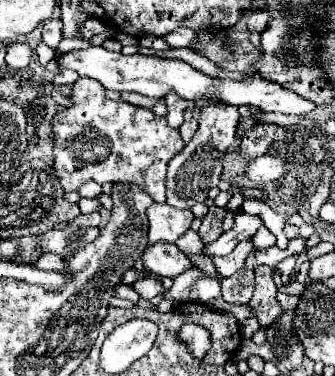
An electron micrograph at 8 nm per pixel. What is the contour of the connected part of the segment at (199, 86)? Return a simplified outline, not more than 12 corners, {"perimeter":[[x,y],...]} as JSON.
{"perimeter":[[103,47],[55,55],[105,89],[219,99],[283,115],[317,105],[249,75],[207,77],[181,59]]}

